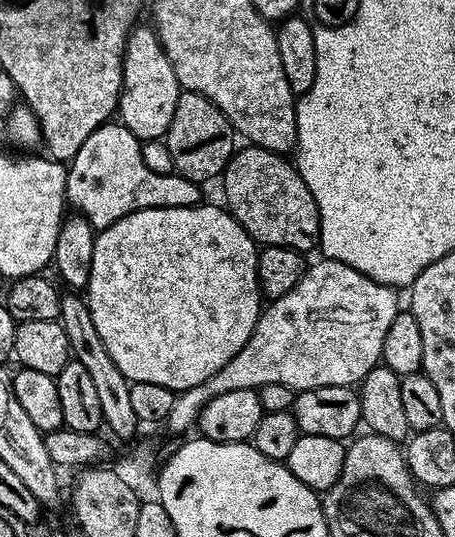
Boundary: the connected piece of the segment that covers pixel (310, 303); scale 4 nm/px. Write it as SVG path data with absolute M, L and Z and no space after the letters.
M321 258L319 262L305 270L302 281L298 281L290 293L271 300L261 310L260 320L254 325L254 333L250 333L250 341L246 341L240 352L226 365L222 365L214 377L176 395L166 420L169 432L188 433L191 427L193 430L207 403L214 401L214 397L222 397L222 393L234 393L234 389L256 391L262 385L286 385L291 391L299 393L330 385L352 387L361 383L370 369L378 366L381 362L382 341L386 341L390 321L394 321L396 312L402 307L402 303L396 300L397 292L358 273L358 269L350 269L350 265L342 261Z

